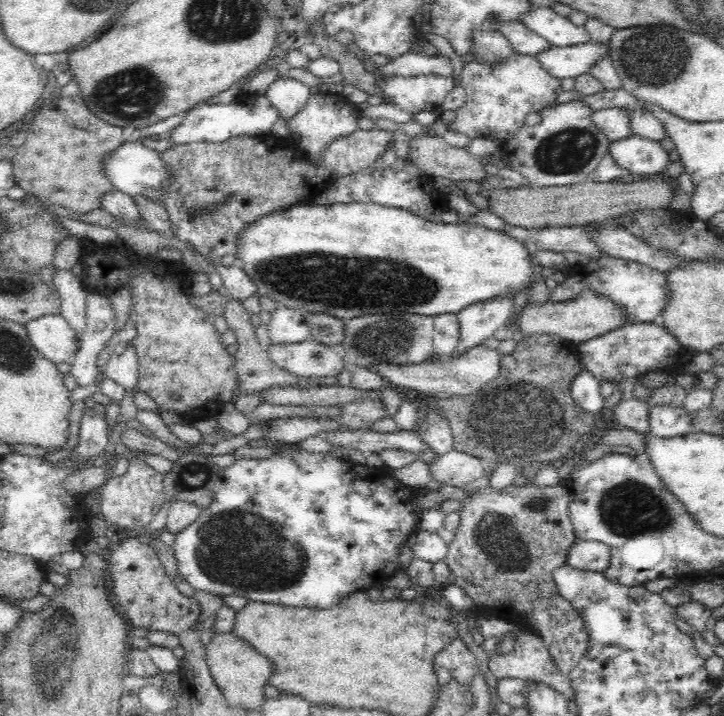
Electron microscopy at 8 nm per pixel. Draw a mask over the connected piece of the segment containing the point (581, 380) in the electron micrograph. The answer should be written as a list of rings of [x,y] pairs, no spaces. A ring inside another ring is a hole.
[[[580,371],[570,384],[570,397],[586,412],[598,412],[603,408],[604,401],[600,395],[602,380],[596,378],[588,371]]]

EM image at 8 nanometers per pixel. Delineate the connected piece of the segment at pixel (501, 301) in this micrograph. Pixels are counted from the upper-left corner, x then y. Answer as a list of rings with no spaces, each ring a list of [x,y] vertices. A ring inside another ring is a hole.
[[[512,293],[506,294],[506,297],[474,302],[458,311],[460,340],[453,354],[482,345],[497,328],[504,327],[513,312],[513,298]]]

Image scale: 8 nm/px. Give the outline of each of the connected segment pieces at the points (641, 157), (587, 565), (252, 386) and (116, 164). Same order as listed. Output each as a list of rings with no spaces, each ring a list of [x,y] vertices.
[[[634,135],[612,141],[609,147],[609,156],[616,165],[636,175],[665,172],[669,166],[668,155],[658,141]]]
[[[577,539],[566,550],[566,564],[580,570],[603,572],[608,562],[610,562],[610,549],[598,541]]]
[[[231,299],[223,307],[223,316],[229,328],[234,330],[235,343],[237,344],[233,359],[234,371],[236,371],[236,377],[238,377],[238,386],[236,386],[236,390],[232,394],[234,398],[238,398],[240,395],[256,393],[258,390],[266,390],[270,386],[305,386],[306,382],[302,377],[296,376],[272,363],[272,359],[266,355],[266,351],[264,351],[256,336],[255,326],[250,322],[252,314],[248,313],[242,304],[238,303],[238,299]]]
[[[128,140],[113,151],[101,165],[103,176],[112,184],[114,190],[126,195],[142,195],[148,199],[161,202],[161,191],[167,182],[167,168],[156,150],[142,146],[136,140]]]

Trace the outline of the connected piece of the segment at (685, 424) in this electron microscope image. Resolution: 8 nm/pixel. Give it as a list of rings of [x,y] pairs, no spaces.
[[[654,404],[649,410],[649,431],[660,438],[674,438],[691,432],[692,424],[685,408]]]

